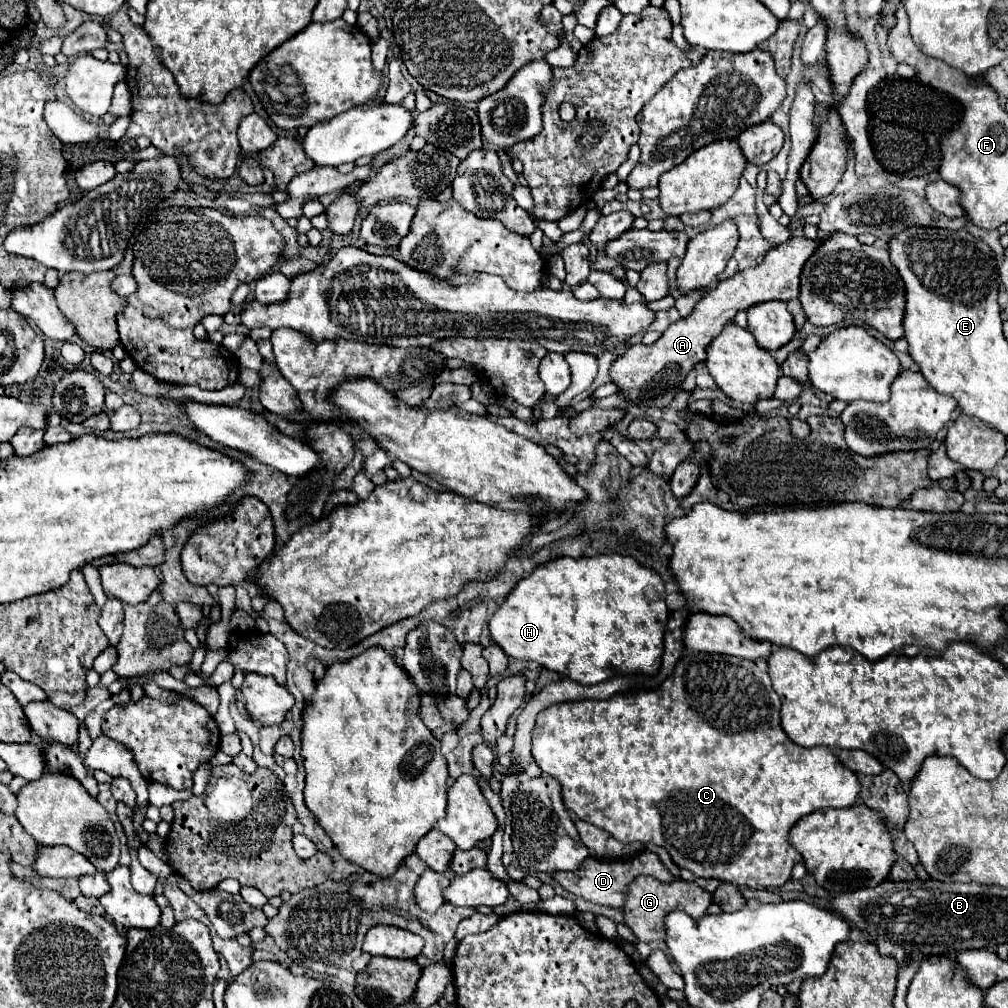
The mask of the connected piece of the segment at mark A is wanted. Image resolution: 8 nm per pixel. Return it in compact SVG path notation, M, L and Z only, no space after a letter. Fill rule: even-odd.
M797 237L781 243L765 255L765 261L761 265L739 271L727 281L719 281L713 289L709 289L709 293L701 297L689 317L669 325L669 329L653 345L637 343L627 347L627 351L619 355L609 369L611 381L619 387L619 393L627 397L627 403L631 405L631 399L635 399L635 405L669 407L675 395L681 391L681 383L685 381L689 369L705 359L705 347L711 343L713 337L717 337L717 333L721 333L727 321L733 321L737 311L763 301L797 299L799 273L819 241L821 239L809 241ZM651 357L655 357L655 363L651 361Z

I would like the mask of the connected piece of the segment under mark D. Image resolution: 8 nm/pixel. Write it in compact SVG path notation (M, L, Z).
M643 851L641 855L627 859L627 861L601 861L587 857L577 871L557 871L553 877L559 881L563 889L567 889L573 895L579 895L591 903L597 905L607 905L607 907L623 907L625 905L625 895L629 885L639 877L639 875L651 875L659 881L673 881L675 877L671 871L661 863L659 855L653 851Z

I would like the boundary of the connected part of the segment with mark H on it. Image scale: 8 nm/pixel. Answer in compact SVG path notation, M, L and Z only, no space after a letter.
M619 553L579 559L559 557L537 565L529 577L517 583L505 603L493 613L489 635L509 657L535 661L581 685L595 685L617 673L657 673L661 667L661 641L667 617L663 579L655 571L639 565L633 557Z

